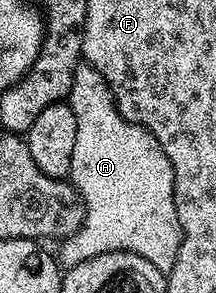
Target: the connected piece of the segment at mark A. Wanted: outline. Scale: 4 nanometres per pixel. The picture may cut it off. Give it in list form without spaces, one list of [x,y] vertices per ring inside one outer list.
[[[79,62],[68,102],[72,113],[76,113],[76,149],[72,149],[72,169],[68,179],[82,194],[86,216],[81,229],[61,244],[63,247],[60,253],[58,252],[61,266],[69,269],[109,251],[135,251],[138,256],[144,257],[162,272],[169,272],[175,263],[181,239],[179,215],[175,205],[174,167],[170,158],[162,151],[158,138],[152,132],[139,123],[128,122],[118,112],[113,91],[92,64]]]

